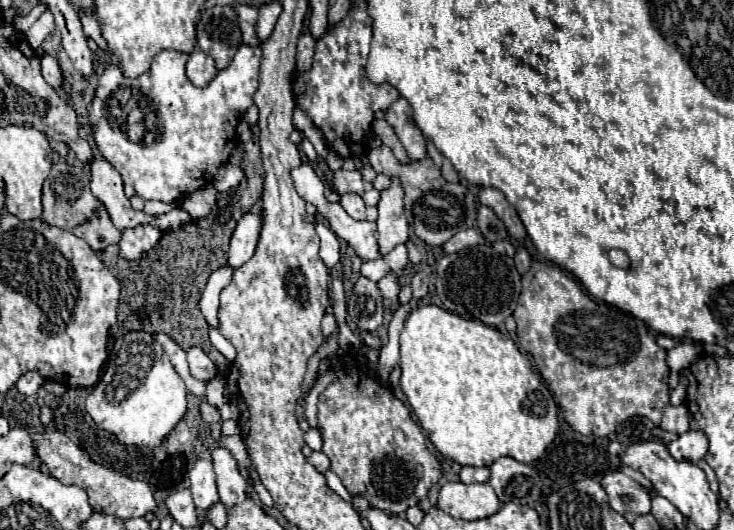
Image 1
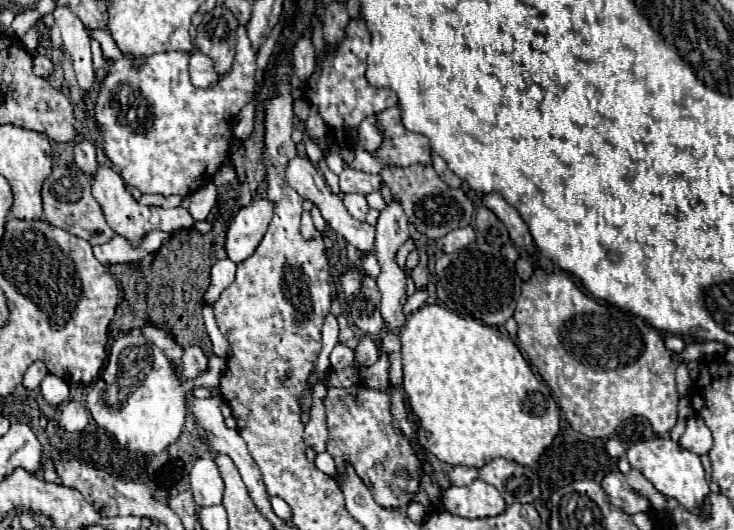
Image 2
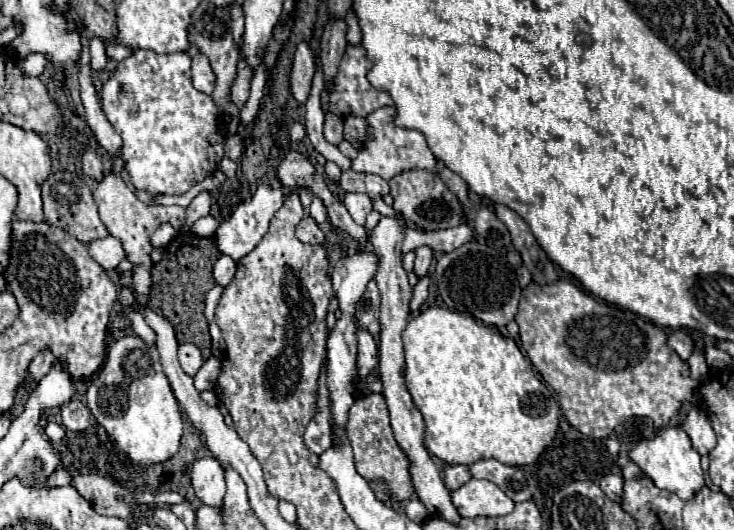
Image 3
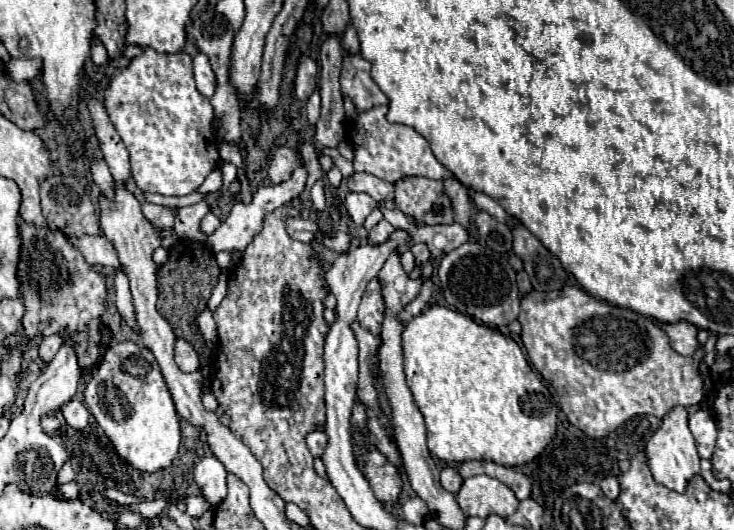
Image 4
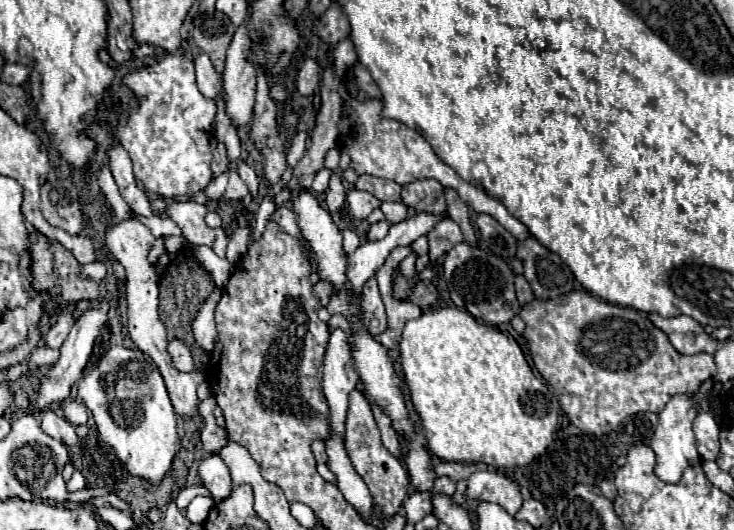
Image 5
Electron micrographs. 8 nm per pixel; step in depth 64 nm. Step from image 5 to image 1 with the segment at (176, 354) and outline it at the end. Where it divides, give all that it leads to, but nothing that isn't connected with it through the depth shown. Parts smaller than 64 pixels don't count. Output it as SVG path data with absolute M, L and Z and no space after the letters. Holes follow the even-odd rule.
M194 346L194 348L190 348L186 354L188 354L190 374L192 374L196 380L210 382L210 380L218 374L218 370L216 370L214 362L204 354L204 350L202 350L202 348Z

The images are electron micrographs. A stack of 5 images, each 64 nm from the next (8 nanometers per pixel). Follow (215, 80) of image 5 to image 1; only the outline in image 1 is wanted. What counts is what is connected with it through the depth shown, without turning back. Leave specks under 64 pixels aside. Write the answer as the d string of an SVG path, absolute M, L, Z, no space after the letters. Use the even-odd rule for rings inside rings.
M196 50L190 54L190 60L186 64L186 74L194 86L208 86L218 74L218 70L208 54Z

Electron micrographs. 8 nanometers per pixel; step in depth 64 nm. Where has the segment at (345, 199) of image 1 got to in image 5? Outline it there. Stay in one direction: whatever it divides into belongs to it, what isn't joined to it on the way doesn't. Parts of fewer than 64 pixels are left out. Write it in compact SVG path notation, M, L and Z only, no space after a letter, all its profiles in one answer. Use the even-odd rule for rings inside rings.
M352 190L346 196L346 204L348 204L348 212L352 218L356 220L366 220L368 214L380 206L380 200L374 198L370 192L362 192L362 190Z

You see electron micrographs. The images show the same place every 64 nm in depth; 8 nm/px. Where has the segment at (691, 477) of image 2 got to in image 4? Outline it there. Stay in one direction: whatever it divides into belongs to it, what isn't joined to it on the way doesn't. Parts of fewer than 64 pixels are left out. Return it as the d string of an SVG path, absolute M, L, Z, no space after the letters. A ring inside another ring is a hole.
M674 406L666 412L660 428L646 442L644 452L648 452L648 456L650 456L650 470L652 470L654 480L658 484L664 484L670 490L684 492L686 484L690 482L690 476L700 474L700 456L696 452L694 436L688 428L688 410L684 406Z

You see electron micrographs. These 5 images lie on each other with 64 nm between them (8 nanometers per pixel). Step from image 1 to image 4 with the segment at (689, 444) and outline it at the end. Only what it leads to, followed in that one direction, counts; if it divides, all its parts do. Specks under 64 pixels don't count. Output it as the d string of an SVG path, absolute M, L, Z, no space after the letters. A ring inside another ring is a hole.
M694 410L690 414L690 430L692 430L694 440L698 444L700 458L710 460L712 452L716 448L716 422L714 422L714 418L704 410Z

